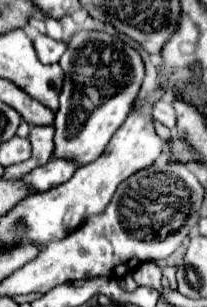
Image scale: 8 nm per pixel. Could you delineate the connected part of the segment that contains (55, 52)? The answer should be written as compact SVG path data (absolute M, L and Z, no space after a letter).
M38 34L34 38L34 50L36 50L42 64L56 64L60 60L60 56L66 52L66 44L54 42L52 38Z

